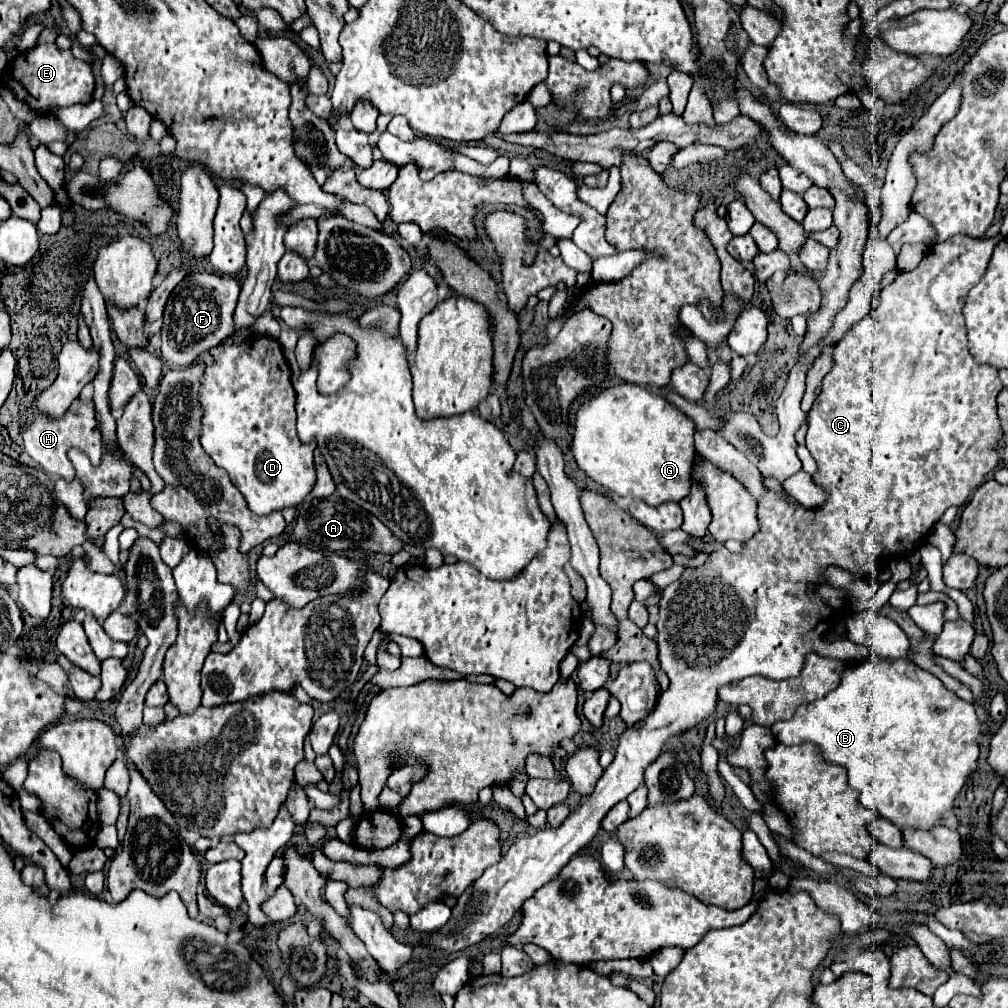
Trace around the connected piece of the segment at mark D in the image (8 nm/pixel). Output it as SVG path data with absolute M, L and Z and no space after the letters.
M251 335L241 343L223 343L209 351L213 365L205 367L199 391L199 403L203 409L199 441L205 453L227 471L231 483L241 491L247 507L257 515L281 511L285 507L297 507L309 495L315 485L313 451L317 443L301 443L295 429L295 391L291 385L291 371L283 355L281 343L275 337Z

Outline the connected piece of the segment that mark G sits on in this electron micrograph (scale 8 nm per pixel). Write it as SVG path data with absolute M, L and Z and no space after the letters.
M623 383L601 391L577 409L571 451L587 477L611 493L633 497L635 501L627 509L629 515L655 535L663 535L683 523L679 501L691 491L693 433L695 423L665 397L645 387Z

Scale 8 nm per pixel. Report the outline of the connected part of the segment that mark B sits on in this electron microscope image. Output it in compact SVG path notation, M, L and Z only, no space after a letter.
M871 657L857 667L845 669L835 691L819 701L799 705L793 719L773 723L771 731L783 745L801 745L809 741L817 745L827 763L845 767L849 785L861 795L859 801L899 829L931 829L941 821L943 813L953 807L967 777L977 769L977 737L981 733L981 723L971 703L961 701L955 693L945 689L937 677L923 671L913 661Z

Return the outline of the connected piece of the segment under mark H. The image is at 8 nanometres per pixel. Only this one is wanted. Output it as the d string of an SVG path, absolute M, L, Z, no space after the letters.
M75 399L75 403L71 403L71 407L61 417L49 417L47 413L39 413L33 419L33 423L23 431L23 443L25 443L27 455L35 463L39 463L43 467L43 471L49 473L51 477L63 477L63 479L75 477L75 469L73 469L71 461L67 459L67 451L71 447L85 451L89 455L91 463L99 465L99 459L103 455L103 451L101 451L103 439L101 439L101 431L97 427L93 401L83 403L81 399Z

